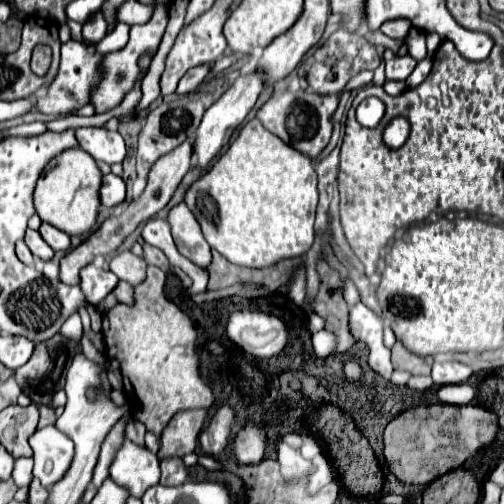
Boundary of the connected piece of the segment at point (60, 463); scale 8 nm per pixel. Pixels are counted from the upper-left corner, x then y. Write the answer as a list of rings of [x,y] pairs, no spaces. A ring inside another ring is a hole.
[[[49,425],[37,429],[29,437],[29,445],[35,461],[33,475],[43,487],[51,487],[61,475],[65,475],[65,467],[69,467],[69,459],[73,459],[73,441],[55,425]]]

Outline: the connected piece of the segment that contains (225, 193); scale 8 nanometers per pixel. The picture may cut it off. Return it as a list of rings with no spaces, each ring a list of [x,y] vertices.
[[[251,119],[217,163],[189,185],[183,201],[199,221],[211,249],[235,265],[263,269],[311,249],[317,197],[313,161]]]

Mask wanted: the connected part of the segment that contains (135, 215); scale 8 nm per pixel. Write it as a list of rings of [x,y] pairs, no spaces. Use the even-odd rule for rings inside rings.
[[[183,141],[183,143],[181,143],[177,149],[173,149],[169,155],[163,155],[161,159],[157,159],[157,161],[153,163],[153,167],[149,169],[145,191],[143,191],[137,199],[133,199],[133,201],[129,203],[129,207],[127,207],[121,215],[117,215],[117,217],[115,217],[115,215],[107,217],[107,219],[99,225],[99,229],[93,231],[79,247],[71,249],[67,255],[61,257],[59,279],[61,279],[65,285],[79,285],[79,271],[81,271],[87,263],[91,263],[97,255],[109,255],[109,253],[113,253],[129,233],[133,233],[141,223],[145,223],[145,221],[151,219],[159,209],[163,209],[163,207],[169,203],[169,199],[171,199],[173,191],[177,189],[177,185],[181,183],[183,175],[189,171],[189,167],[191,167],[191,157],[193,157],[193,143],[191,143],[191,141]]]

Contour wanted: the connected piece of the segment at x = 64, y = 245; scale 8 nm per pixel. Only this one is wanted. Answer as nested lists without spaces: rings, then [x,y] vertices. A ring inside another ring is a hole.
[[[41,223],[39,233],[45,239],[45,243],[49,243],[49,247],[53,251],[69,251],[71,241],[69,241],[69,235],[67,233],[63,233],[59,229],[53,229],[49,223]]]

